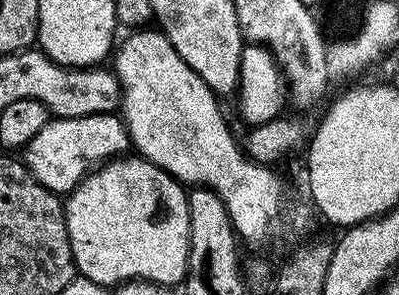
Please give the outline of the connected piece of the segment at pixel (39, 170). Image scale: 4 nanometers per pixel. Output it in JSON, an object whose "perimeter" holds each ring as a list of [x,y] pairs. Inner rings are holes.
{"perimeter":[[[121,114],[67,119],[51,117],[44,129],[40,129],[40,133],[36,133],[36,137],[32,137],[32,141],[28,141],[28,145],[21,148],[20,158],[32,177],[36,177],[40,185],[44,185],[44,189],[65,197],[99,164],[125,156],[131,147],[130,134]]]}

